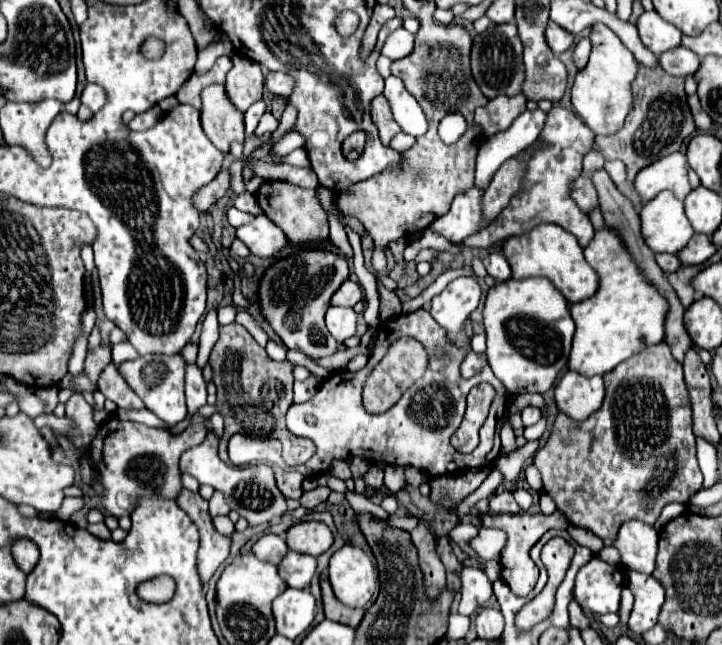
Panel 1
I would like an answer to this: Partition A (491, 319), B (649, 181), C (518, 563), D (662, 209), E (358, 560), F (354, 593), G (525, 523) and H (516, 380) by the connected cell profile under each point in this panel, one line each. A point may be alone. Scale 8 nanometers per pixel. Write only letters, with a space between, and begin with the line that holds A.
A H
B
C G
D
E F

